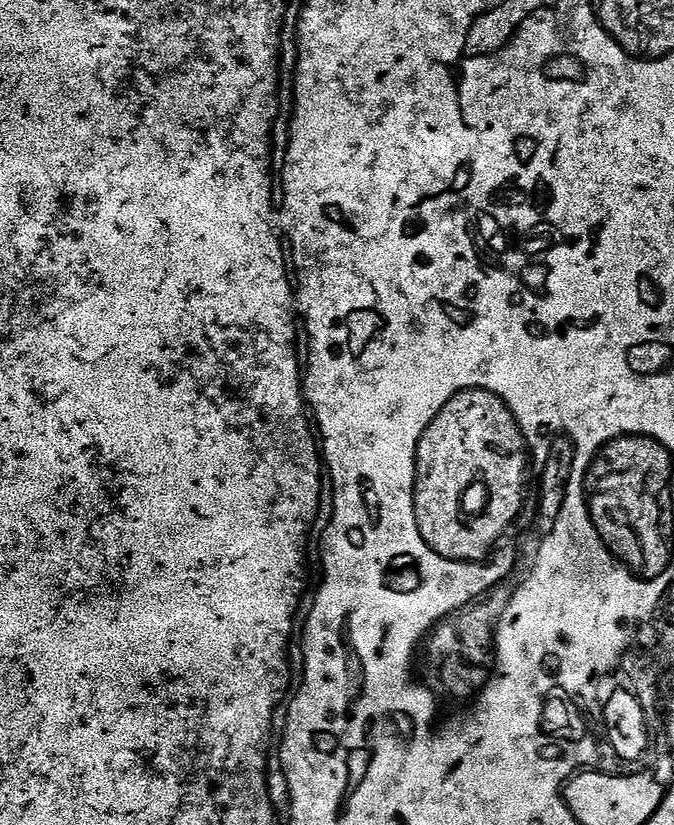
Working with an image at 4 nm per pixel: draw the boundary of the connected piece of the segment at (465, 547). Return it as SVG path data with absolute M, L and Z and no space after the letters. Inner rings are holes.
M468 392L468 396L452 400L452 404L444 408L444 416L432 424L432 432L420 435L416 447L412 505L422 538L436 552L444 552L444 556L480 556L480 552L496 540L496 532L508 524L508 516L516 512L516 504L520 504L520 476L524 476L524 448L520 448L520 432L516 432L512 416L504 412L504 404L500 404L500 400L492 400L492 396L484 396L484 392ZM476 476L484 476L484 480L488 480L488 488L492 488L492 508L488 508L488 516L480 516L480 520L472 520L472 524L464 524L464 516L460 516L460 504L456 504L456 500L460 500L460 492L464 492Z

